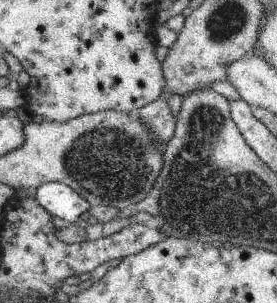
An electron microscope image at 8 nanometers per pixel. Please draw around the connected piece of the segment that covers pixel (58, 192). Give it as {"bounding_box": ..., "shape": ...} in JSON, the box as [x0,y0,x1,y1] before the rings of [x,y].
{"bounding_box":[33,182,91,225],"shape":[[[58,182],[41,183],[33,197],[50,215],[61,218],[67,225],[77,222],[91,207],[79,193]]]}

